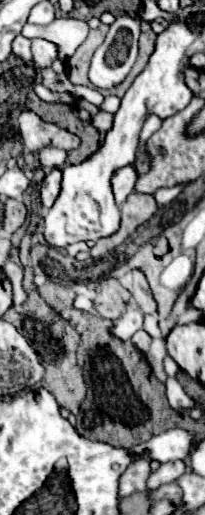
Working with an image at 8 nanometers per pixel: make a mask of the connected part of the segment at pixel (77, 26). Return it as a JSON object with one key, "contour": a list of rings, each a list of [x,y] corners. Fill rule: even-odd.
{"contour":[[[58,19],[58,29],[42,29],[38,25],[26,23],[22,35],[28,39],[46,39],[54,43],[58,49],[58,59],[66,63],[68,57],[72,57],[72,53],[86,39],[88,25],[78,19]]]}

